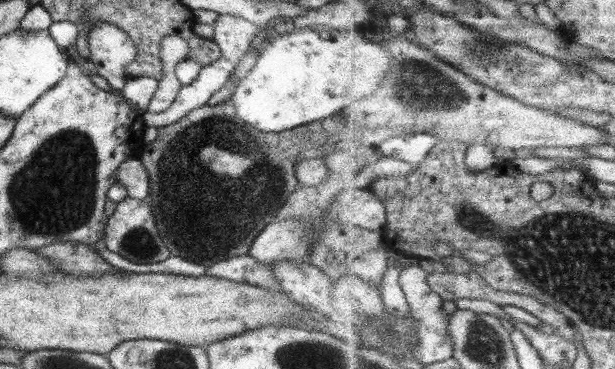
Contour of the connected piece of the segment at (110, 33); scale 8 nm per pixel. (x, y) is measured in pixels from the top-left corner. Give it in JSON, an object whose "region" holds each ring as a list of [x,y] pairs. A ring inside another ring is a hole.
{"region":[[[95,22],[87,34],[87,49],[95,71],[114,90],[120,90],[129,77],[125,66],[136,56],[129,36],[110,23]]]}

